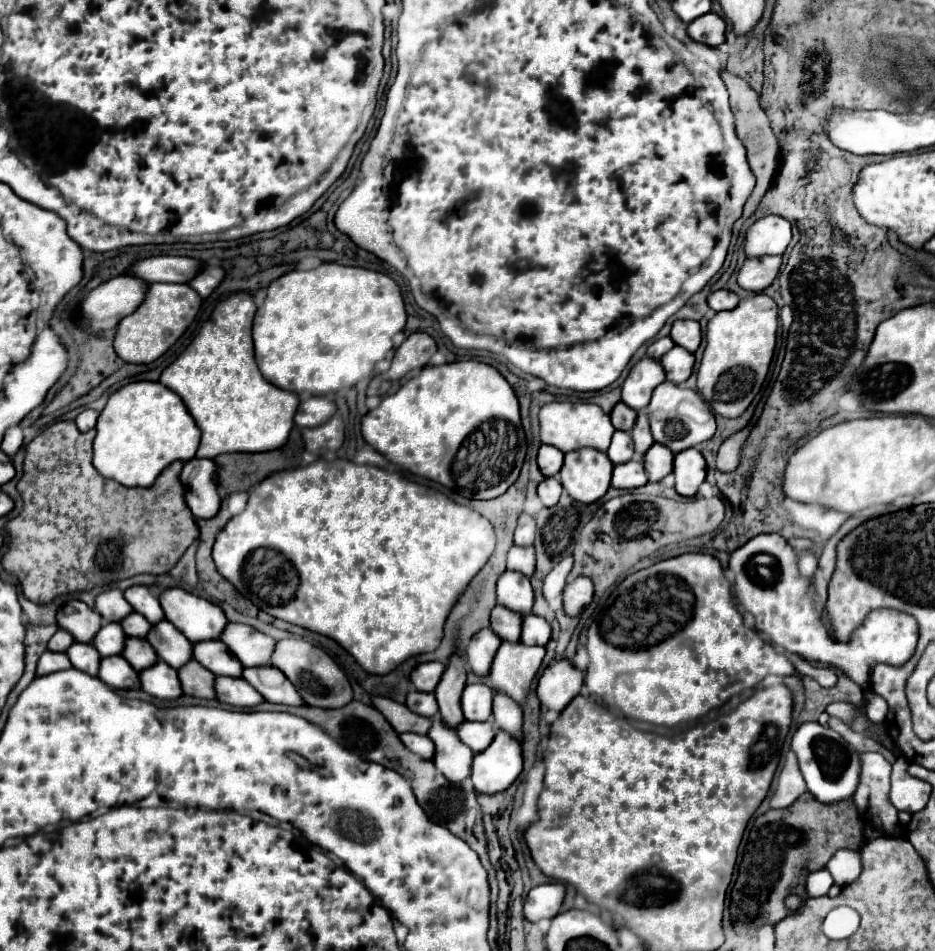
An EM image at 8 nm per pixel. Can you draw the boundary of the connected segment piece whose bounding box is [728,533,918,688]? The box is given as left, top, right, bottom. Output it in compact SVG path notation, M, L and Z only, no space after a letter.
M766 533L750 539L746 545L742 545L730 555L728 567L736 575L734 587L740 605L756 617L756 631L766 633L774 645L789 645L789 652L808 661L818 661L836 667L862 688L868 684L871 670L876 664L902 665L912 657L916 649L916 619L896 609L872 611L854 631L850 641L834 641L828 635L822 619L814 611L814 601L808 595L810 579L798 573L796 553L782 535Z

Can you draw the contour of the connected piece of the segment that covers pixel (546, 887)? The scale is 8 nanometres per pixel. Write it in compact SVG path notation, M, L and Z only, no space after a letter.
M544 883L526 895L524 901L524 913L528 921L538 921L542 917L552 919L554 915L560 913L562 901L564 901L564 885L562 883Z

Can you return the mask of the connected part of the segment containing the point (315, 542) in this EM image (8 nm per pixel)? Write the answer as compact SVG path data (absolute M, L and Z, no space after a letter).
M318 459L306 467L274 473L274 475L266 477L264 481L260 481L252 489L248 503L246 503L246 509L242 513L234 515L228 521L228 525L218 533L212 557L216 561L218 573L240 591L240 581L244 581L240 577L240 565L244 563L246 555L252 553L252 549L266 547L266 549L276 549L278 553L284 553L284 557L288 557L288 561L292 561L294 569L300 575L300 585L296 589L296 597L288 605L280 605L280 609L272 609L272 605L264 605L264 611L276 619L300 625L300 627L310 629L310 631L314 629L314 631L320 631L322 635L332 637L360 663L360 667L364 671L374 673L374 675L386 675L386 673L394 671L400 663L404 663L406 659L420 655L420 653L430 653L440 645L442 635L444 635L444 623L446 623L452 607L456 605L460 593L468 587L468 581L484 567L484 561L488 561L488 557L492 555L494 545L496 545L496 535L494 535L492 525L488 521L484 521L484 517L480 517L480 513L476 513L474 509L458 505L442 493L436 493L428 487L420 489L420 485L410 483L402 475L390 473L390 471L384 471L384 469L378 469L372 465L356 465L348 459L336 459L332 463Z

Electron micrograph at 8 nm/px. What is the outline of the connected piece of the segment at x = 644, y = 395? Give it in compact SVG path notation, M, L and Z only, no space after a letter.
M650 357L640 359L628 373L622 385L622 403L640 411L650 403L652 391L664 383L664 369L660 361L652 361Z

